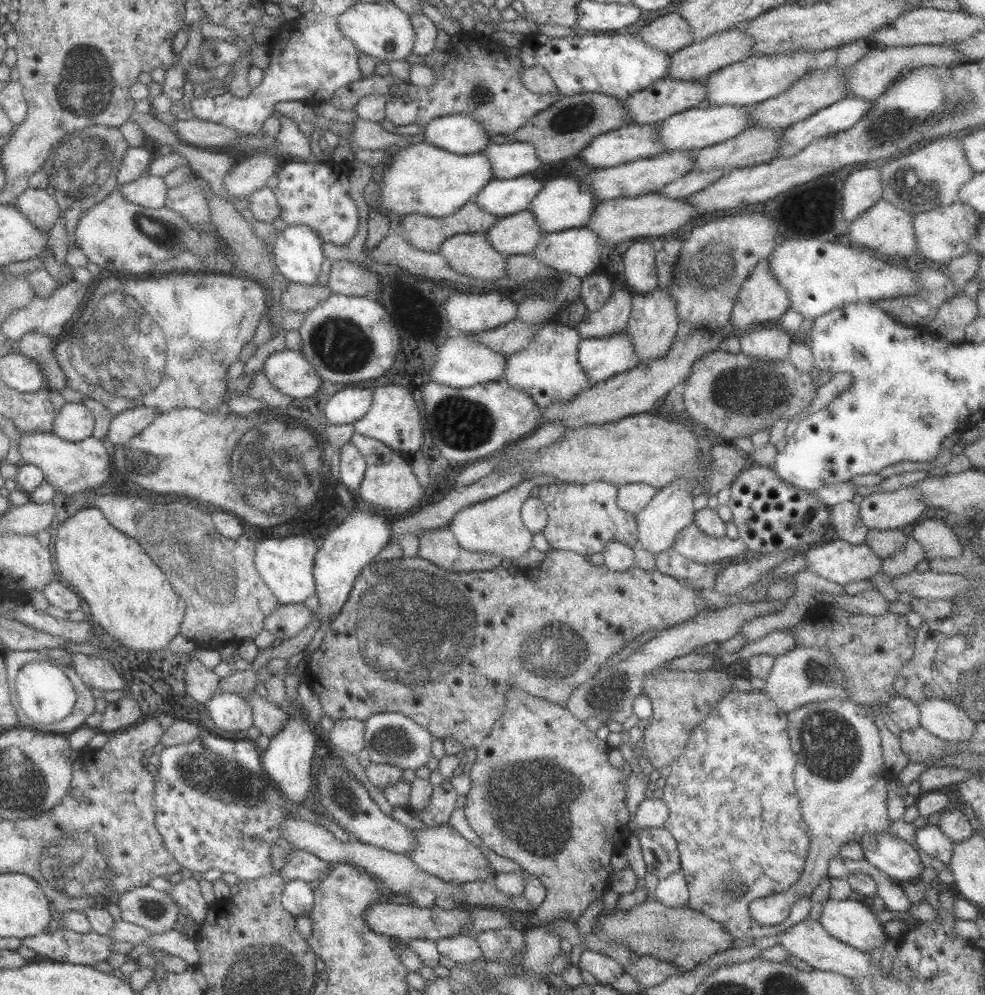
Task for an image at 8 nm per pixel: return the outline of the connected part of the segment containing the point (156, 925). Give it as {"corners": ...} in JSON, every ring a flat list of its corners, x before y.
{"corners":[[149,886,131,888,116,904,123,921,146,928,150,934,171,929,177,919,177,907,165,892]]}

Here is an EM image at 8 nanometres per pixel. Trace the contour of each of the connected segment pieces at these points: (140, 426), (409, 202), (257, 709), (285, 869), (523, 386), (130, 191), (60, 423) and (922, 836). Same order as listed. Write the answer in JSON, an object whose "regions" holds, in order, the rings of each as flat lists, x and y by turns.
{"regions":[[[141,405,123,409,119,414,113,415,106,434,113,449,139,434,156,415,155,409]],[[425,141,402,145,388,164,379,168,381,176,377,183,382,199,383,212,443,217,453,214,463,204,473,200,477,193,493,179,492,168,483,151,475,154,452,154]],[[255,691,241,695,251,707,252,710,252,725,259,730,261,735,273,738,281,728,282,724,289,719,289,716,284,710,275,706,269,700,264,699]],[[296,849,293,854,289,855,277,874,284,882,301,880,307,884,315,884,320,882,325,870,331,867,330,864,313,856,310,852]],[[549,321,534,332,528,345,508,355,504,378,510,387,528,392,533,404,547,409,553,403,565,403,594,382,586,375,577,360,578,344,582,338,573,327,564,327,557,321]],[[145,174,119,186,119,194,125,201,157,210,164,206,167,189,161,177]],[[65,402,56,413,51,433,69,442,91,437,94,429,92,412,82,403]],[[929,823,924,827,916,828,913,844,917,849,923,850,925,854,943,864,950,862,954,843,942,833,937,824]]]}

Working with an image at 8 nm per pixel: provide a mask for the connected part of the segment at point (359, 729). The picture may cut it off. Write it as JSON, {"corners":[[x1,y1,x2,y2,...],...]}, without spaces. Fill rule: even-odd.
{"corners":[[355,718,334,720,333,728,326,732,330,749,357,755,364,749,364,721]]}

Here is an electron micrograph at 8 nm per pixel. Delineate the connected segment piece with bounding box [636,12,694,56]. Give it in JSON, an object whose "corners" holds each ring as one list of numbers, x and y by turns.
{"corners":[[675,12,655,18,651,24,643,26,636,37,669,56,694,41,690,26]]}

